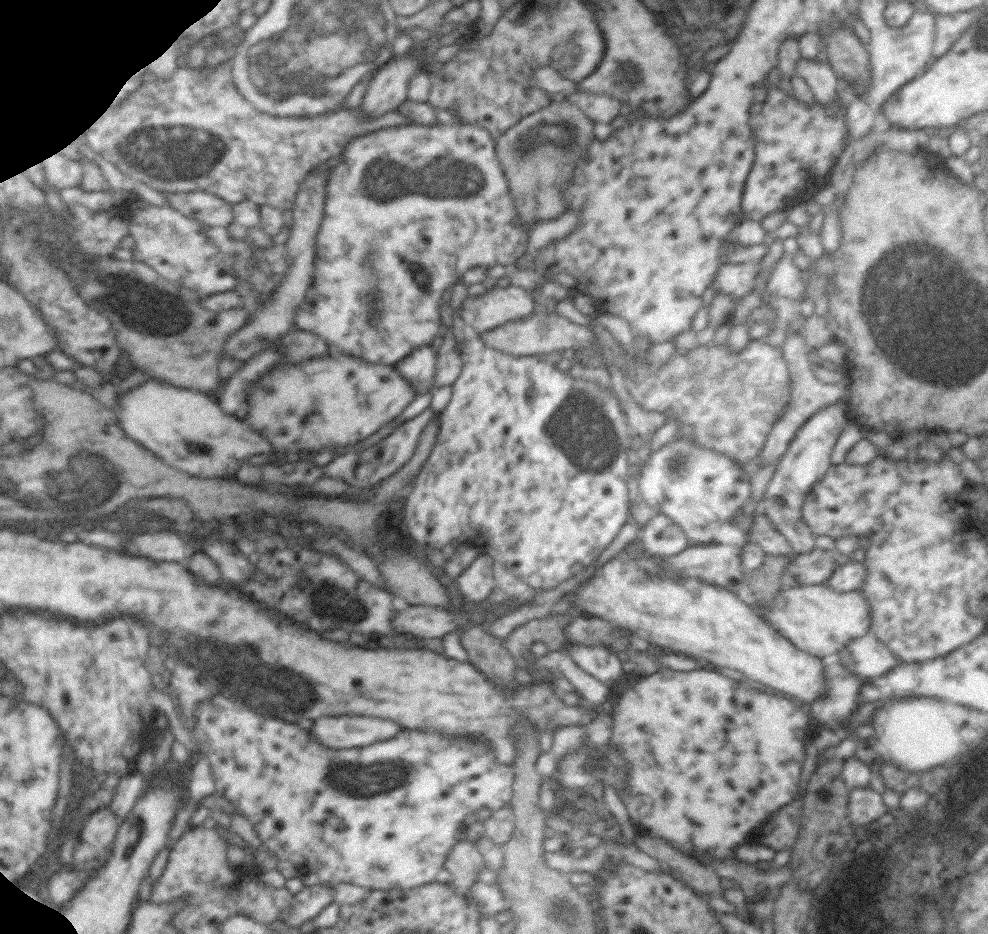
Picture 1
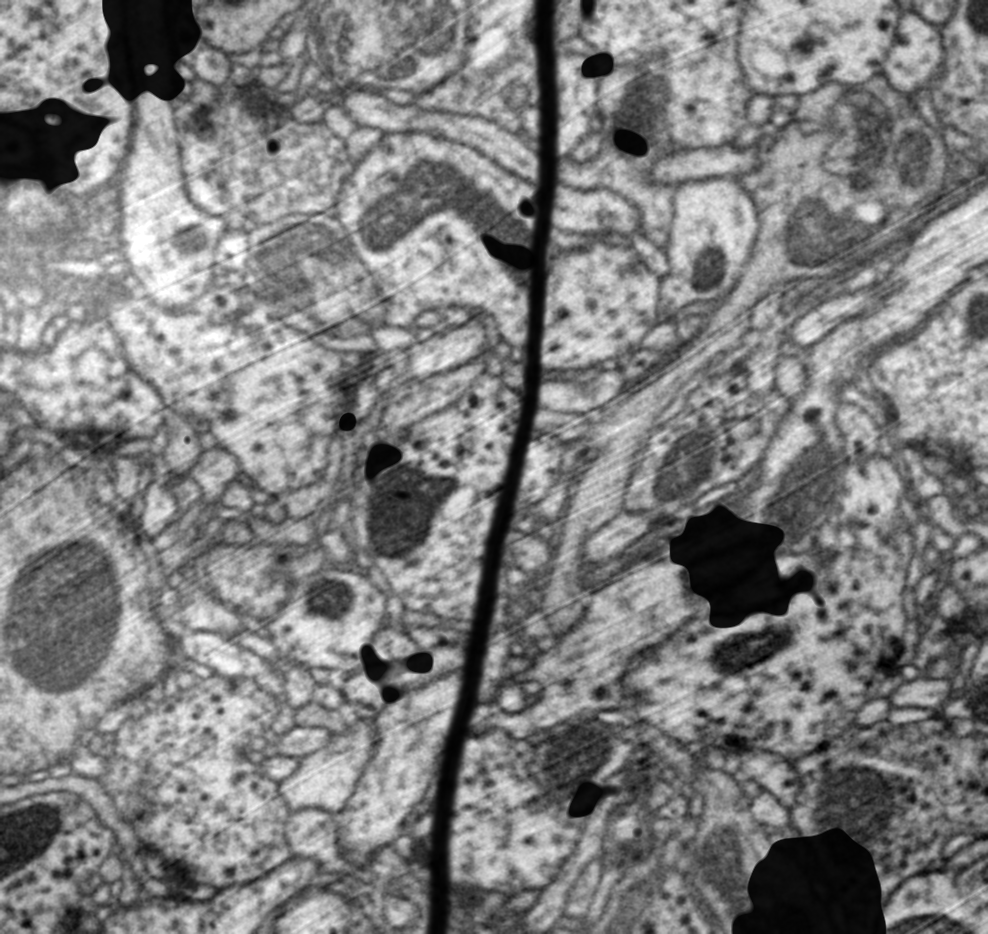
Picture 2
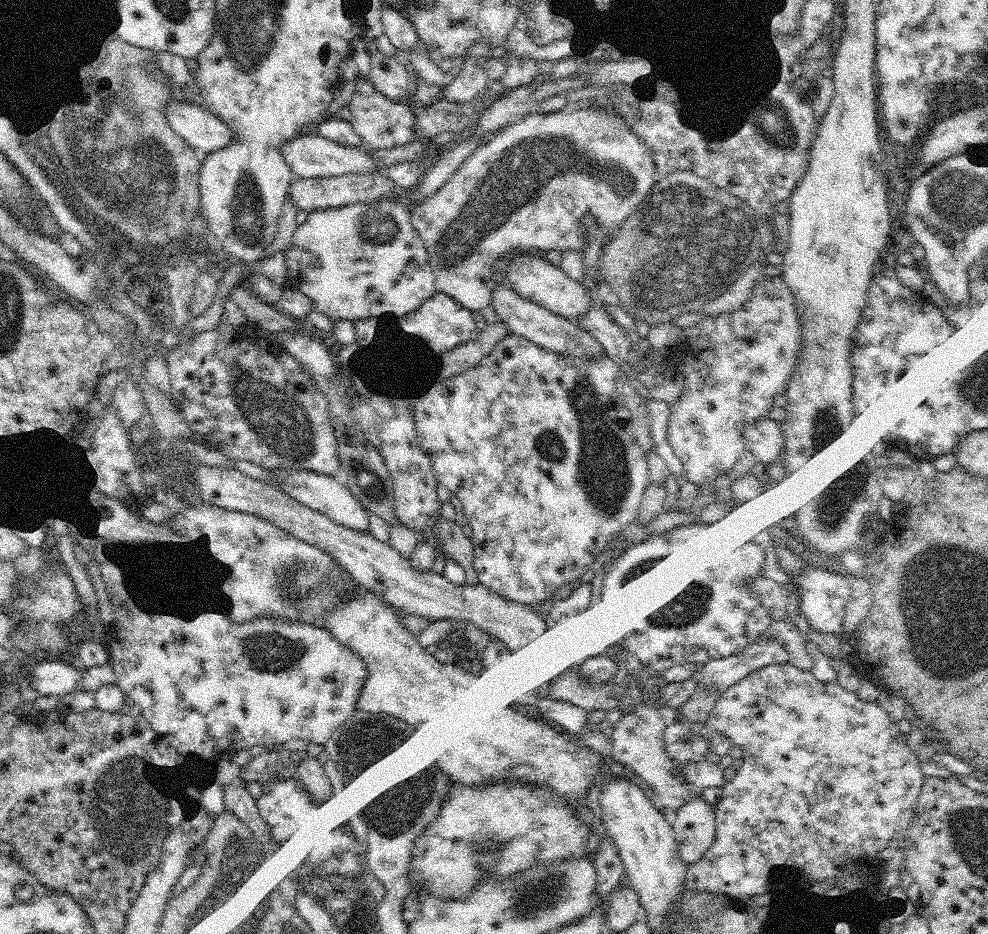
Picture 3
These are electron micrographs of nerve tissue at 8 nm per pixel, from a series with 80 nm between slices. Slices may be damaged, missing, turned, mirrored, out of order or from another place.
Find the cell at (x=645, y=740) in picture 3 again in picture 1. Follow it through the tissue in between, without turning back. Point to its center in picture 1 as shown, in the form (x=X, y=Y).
(x=817, y=619)

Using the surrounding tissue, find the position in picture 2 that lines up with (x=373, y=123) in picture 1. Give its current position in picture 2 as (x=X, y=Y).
(x=392, y=125)

